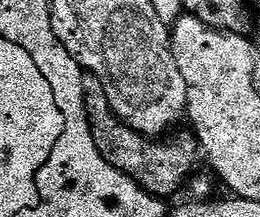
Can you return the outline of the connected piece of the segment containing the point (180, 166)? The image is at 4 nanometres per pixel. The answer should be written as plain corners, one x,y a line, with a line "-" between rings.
85,74
82,89
94,145
98,145
98,153
102,153
104,160
114,169
118,169
135,186
137,183
148,194
145,196
168,201
171,195
178,194
180,190
183,192
190,176
197,170
195,168
196,155
198,156
200,151
200,143
195,134
188,129
177,130
163,141
153,141
151,138
138,134
133,127
128,127
121,119
117,119
111,107
108,106
106,89
102,81
98,81
98,77

